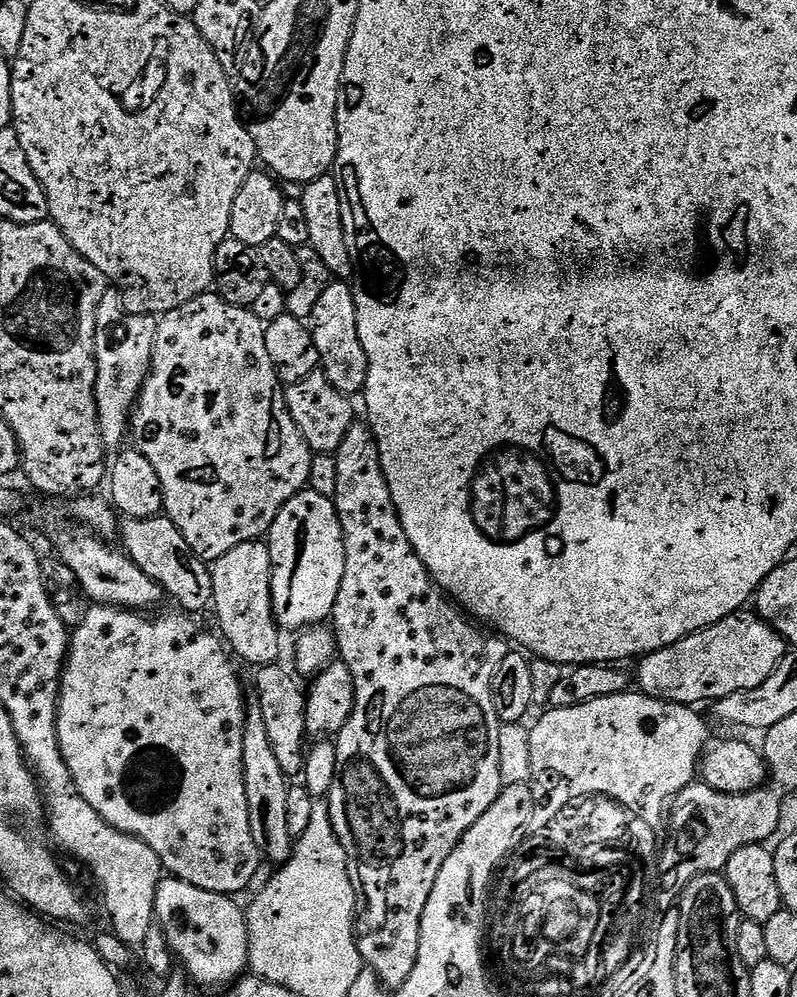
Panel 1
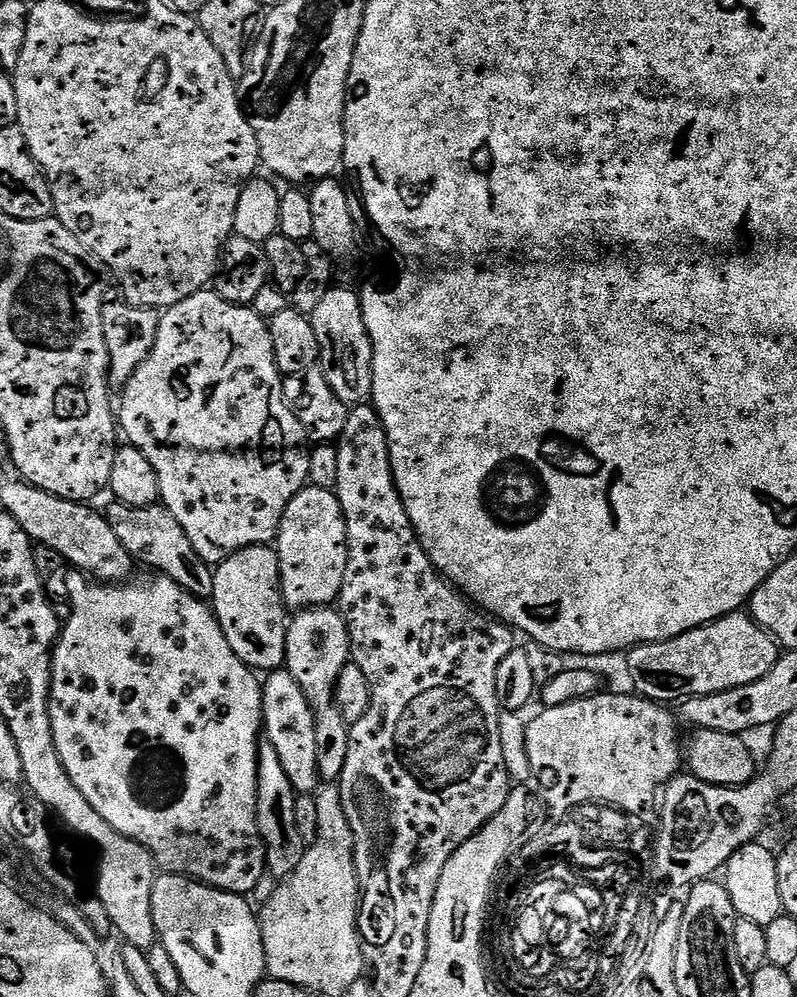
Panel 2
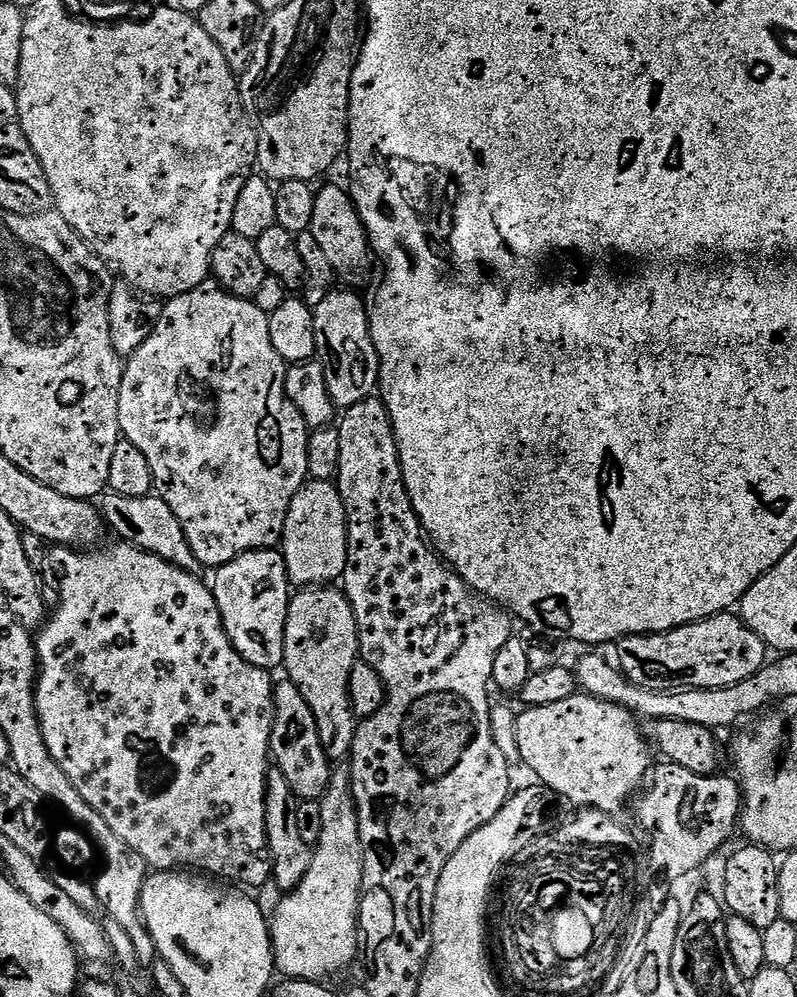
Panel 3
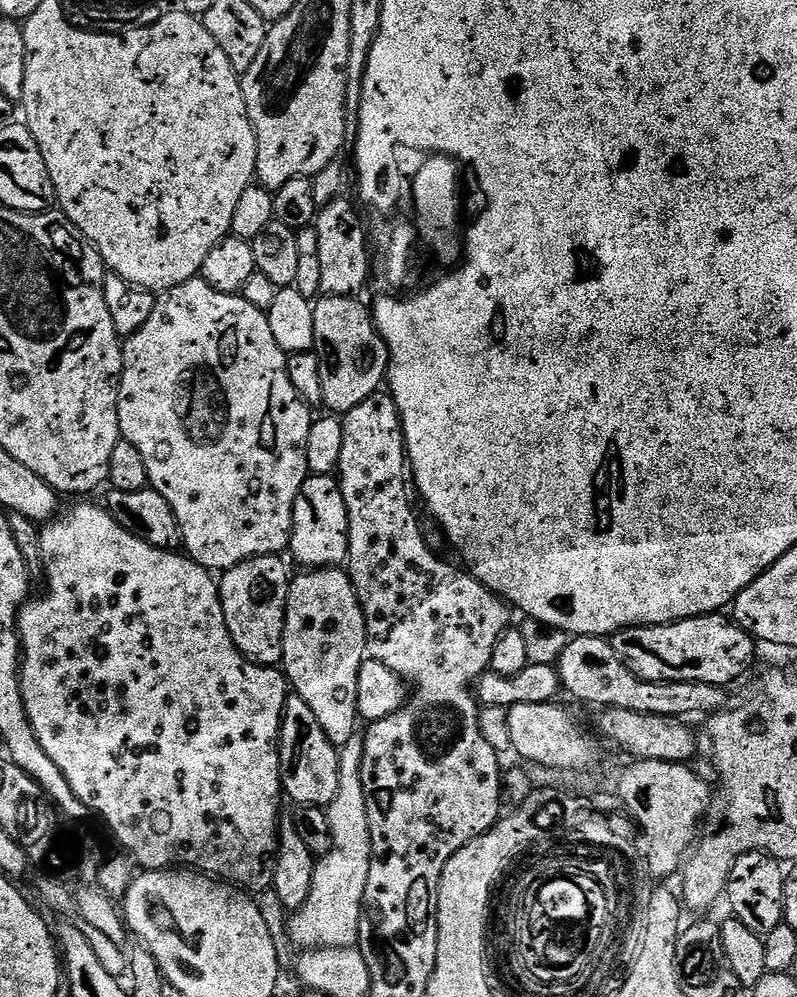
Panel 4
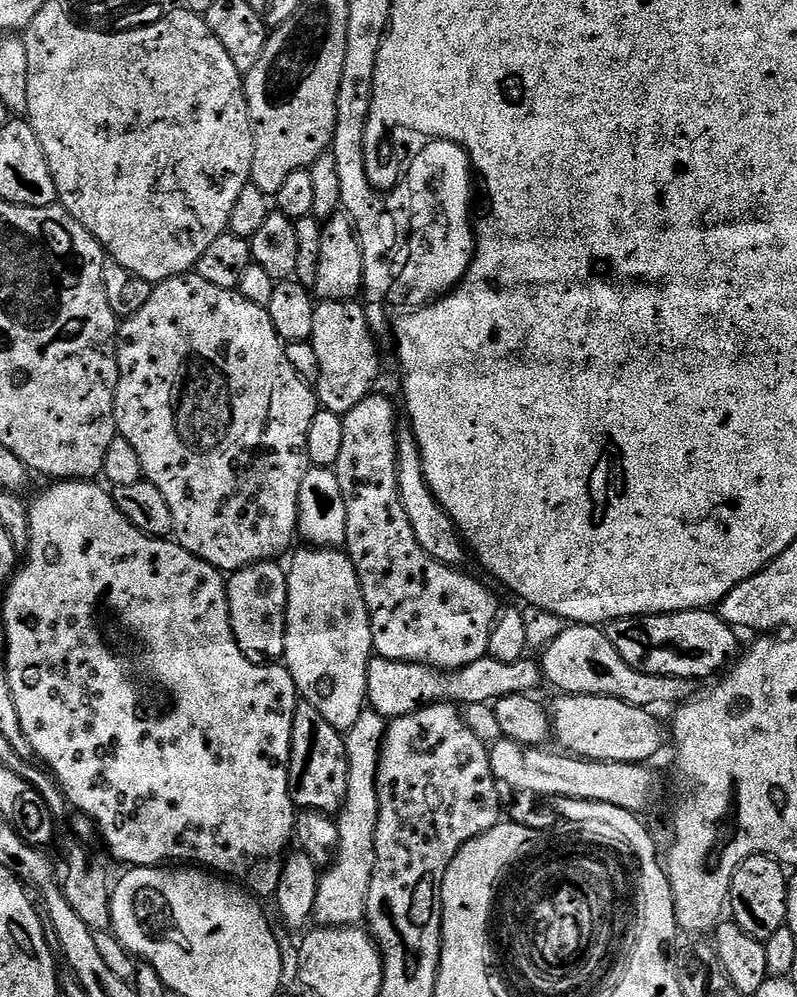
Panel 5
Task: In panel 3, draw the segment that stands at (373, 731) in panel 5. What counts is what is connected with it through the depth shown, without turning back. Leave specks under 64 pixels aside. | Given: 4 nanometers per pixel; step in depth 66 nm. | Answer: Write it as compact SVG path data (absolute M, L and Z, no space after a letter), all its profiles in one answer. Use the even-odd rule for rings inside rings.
M333 771L332 780L328 783L326 794L319 801L322 810L322 838L314 846L312 853L312 861L310 862L310 870L306 870L306 878L302 878L302 882L294 889L293 892L287 893L284 901L278 906L278 910L270 918L270 931L272 933L272 953L276 959L277 969L285 977L294 980L315 980L323 981L324 976L332 976L335 972L340 972L355 956L358 956L358 921L360 919L360 898L364 891L364 851L362 850L362 838L358 830L358 814L356 813L356 803L352 797L352 782L347 771Z

